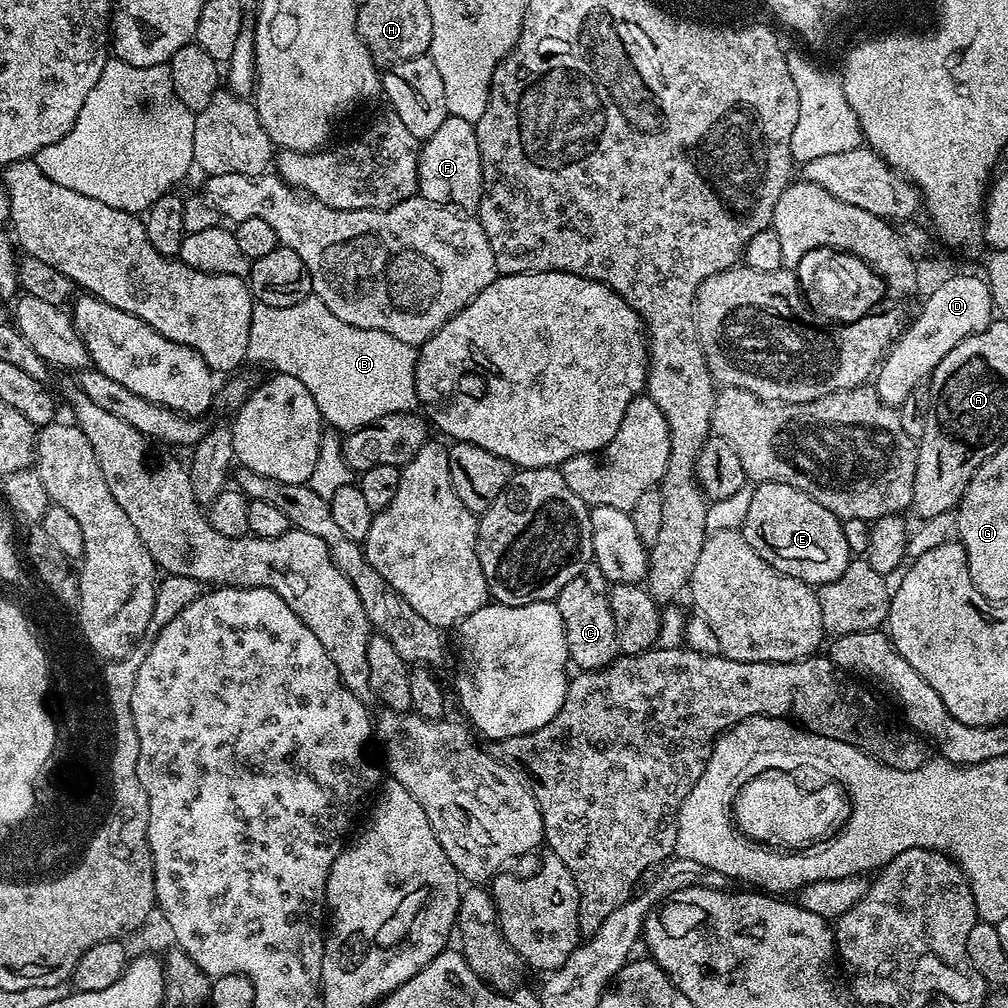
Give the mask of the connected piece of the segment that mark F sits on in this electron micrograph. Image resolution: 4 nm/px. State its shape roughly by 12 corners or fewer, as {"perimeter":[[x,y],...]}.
{"perimeter":[[475,124],[421,143],[419,195],[464,214],[484,179]]}

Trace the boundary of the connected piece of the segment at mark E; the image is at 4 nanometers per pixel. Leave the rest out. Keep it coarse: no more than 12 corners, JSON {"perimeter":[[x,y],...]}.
{"perimeter":[[756,484],[742,531],[774,570],[834,582],[844,526],[810,494]]}

